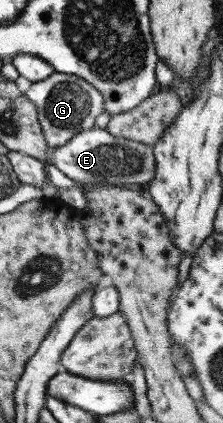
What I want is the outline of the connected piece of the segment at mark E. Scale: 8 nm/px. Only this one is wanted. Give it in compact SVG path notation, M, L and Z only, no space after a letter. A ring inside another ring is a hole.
M95 126L76 133L59 147L50 148L45 162L55 166L65 177L85 187L87 185L123 186L130 183L147 185L154 177L152 147L133 139L115 137L105 129Z

